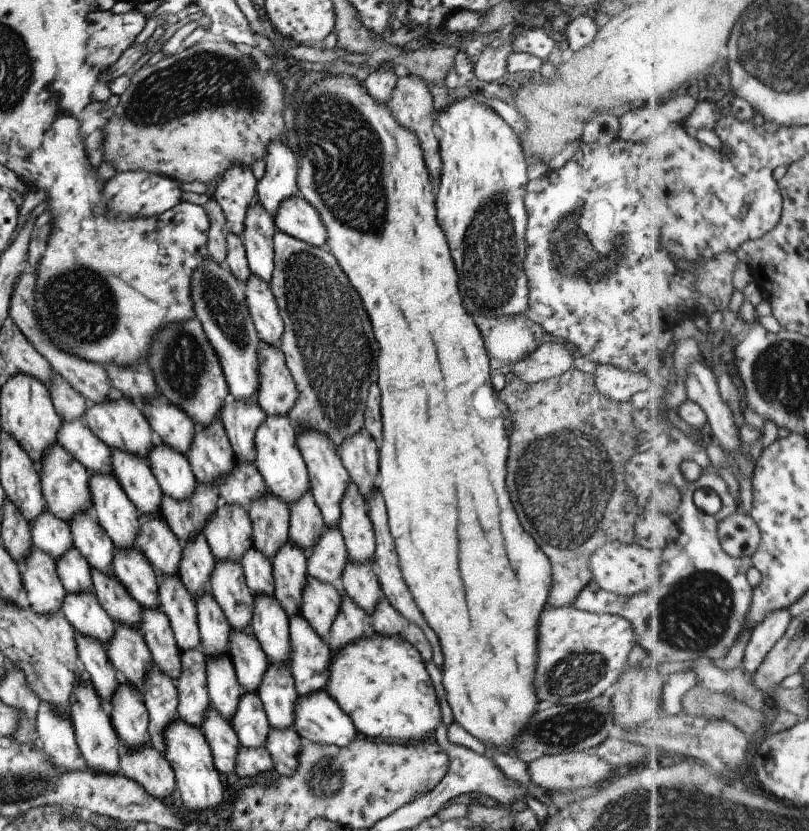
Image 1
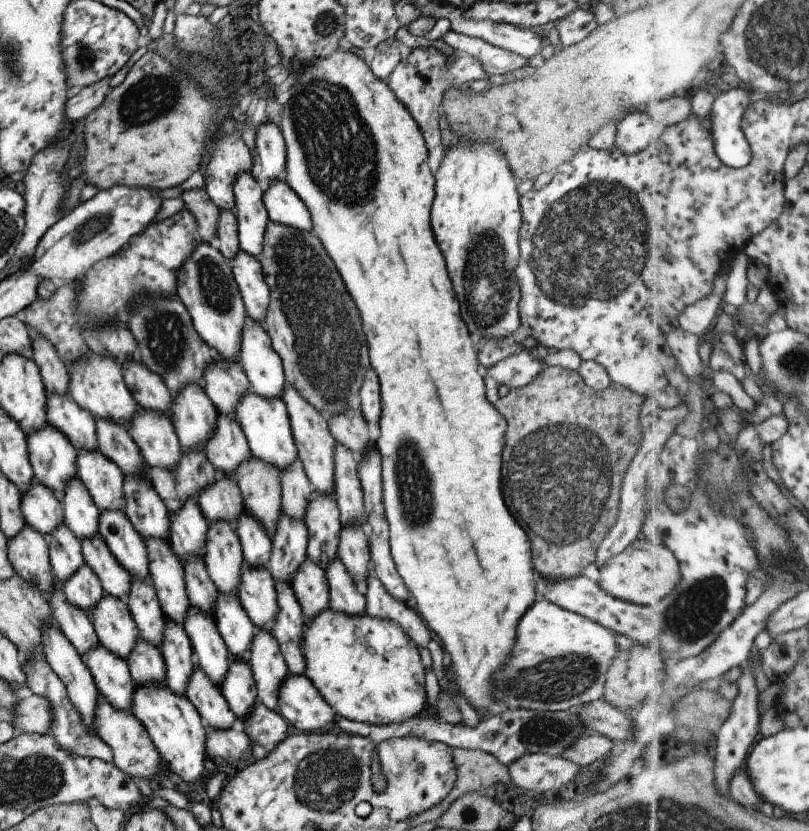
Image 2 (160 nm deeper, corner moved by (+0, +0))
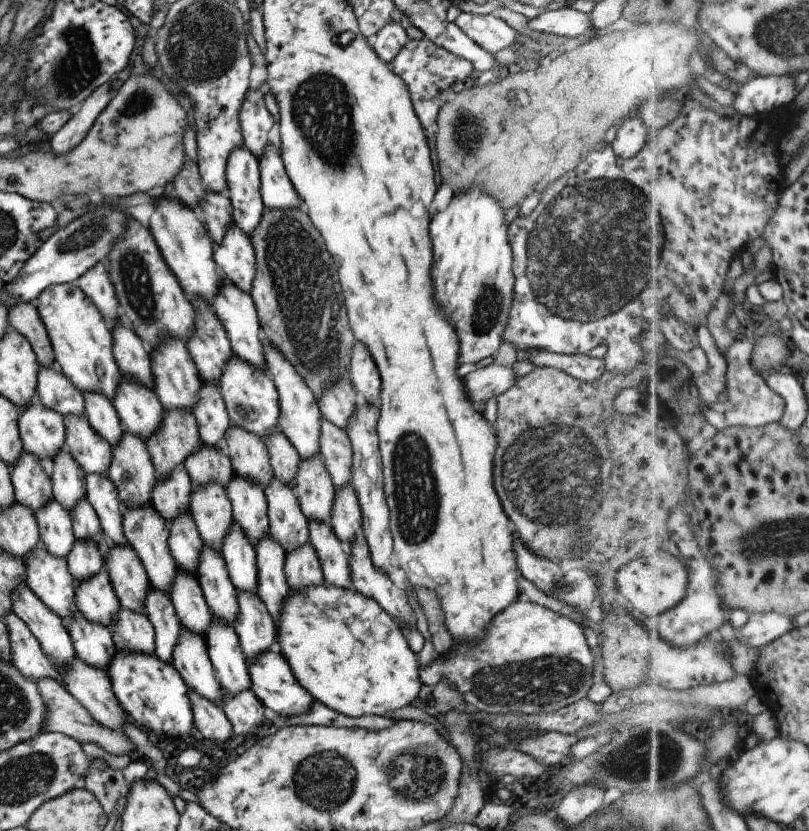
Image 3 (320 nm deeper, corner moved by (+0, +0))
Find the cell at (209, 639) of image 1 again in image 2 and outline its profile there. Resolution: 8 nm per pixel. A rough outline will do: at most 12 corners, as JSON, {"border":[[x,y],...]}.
{"border":[[202,557],[182,562],[191,606],[214,615],[216,586]]}

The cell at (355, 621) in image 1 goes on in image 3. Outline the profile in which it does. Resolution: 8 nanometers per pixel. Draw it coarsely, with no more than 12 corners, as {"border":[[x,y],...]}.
{"border":[[307,519],[326,585],[351,589],[346,548],[329,523]]}

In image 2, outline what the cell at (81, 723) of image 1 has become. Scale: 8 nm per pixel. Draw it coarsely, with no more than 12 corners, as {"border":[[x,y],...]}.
{"border":[[56,624],[40,648],[85,726],[99,694],[80,654]]}

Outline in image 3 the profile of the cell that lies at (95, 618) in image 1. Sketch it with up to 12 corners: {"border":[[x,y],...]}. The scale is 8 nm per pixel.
{"border":[[77,540],[66,554],[74,582],[97,574],[102,552],[92,540]]}

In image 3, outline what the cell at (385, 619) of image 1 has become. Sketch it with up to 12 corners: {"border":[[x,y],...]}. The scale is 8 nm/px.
{"border":[[361,527],[346,552],[350,588],[415,627],[405,591],[371,562]]}

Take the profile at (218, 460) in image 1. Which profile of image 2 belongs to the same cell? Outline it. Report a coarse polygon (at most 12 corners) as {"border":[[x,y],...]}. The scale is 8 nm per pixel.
{"border":[[197,383],[171,398],[180,451],[203,451],[217,416]]}

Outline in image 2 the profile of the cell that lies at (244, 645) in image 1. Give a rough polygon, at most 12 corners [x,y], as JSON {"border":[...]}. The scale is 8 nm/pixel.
{"border":[[217,591],[213,618],[247,661],[255,628],[237,595]]}

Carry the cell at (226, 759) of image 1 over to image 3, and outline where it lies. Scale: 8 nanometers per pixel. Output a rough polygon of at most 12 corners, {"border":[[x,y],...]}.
{"border":[[181,627],[170,663],[187,688],[220,706],[203,636]]}

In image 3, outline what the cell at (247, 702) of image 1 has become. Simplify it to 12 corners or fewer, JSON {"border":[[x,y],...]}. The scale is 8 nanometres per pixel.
{"border":[[210,620],[203,638],[221,690],[249,686],[236,632]]}

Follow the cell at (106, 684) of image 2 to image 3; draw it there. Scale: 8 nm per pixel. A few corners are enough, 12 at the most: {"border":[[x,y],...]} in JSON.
{"border":[[79,613],[63,620],[74,656],[106,672],[109,628]]}

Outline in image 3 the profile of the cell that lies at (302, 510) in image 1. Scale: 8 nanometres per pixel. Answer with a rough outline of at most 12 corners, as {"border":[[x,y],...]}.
{"border":[[280,429],[262,438],[273,476],[294,486],[299,456]]}

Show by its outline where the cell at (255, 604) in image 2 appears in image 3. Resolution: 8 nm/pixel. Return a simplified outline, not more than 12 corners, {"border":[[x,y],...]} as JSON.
{"border":[[233,521],[220,553],[232,585],[256,594],[256,558]]}

